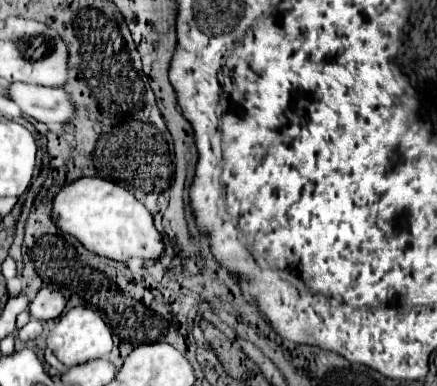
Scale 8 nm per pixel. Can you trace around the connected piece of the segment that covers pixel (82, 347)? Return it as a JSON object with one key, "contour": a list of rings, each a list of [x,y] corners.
{"contour":[[[74,307],[66,315],[62,315],[56,325],[50,329],[46,337],[46,347],[54,353],[54,357],[66,367],[74,367],[98,357],[104,357],[112,351],[112,333],[98,309],[91,307]]]}

